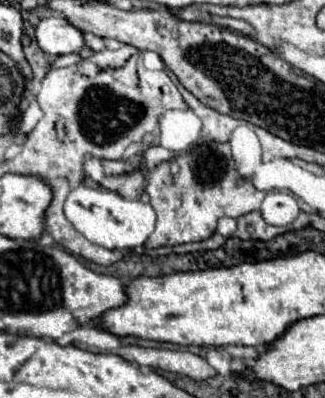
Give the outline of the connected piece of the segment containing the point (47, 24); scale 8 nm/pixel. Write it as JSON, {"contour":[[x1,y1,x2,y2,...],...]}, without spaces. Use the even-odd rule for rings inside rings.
{"contour":[[60,16,42,18,36,24,36,42,46,54,52,56,80,52,84,46,82,32,76,30,66,18]]}

